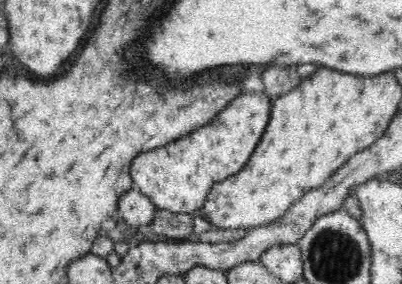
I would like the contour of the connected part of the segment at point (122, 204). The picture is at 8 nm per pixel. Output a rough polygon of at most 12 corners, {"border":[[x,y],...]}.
{"border":[[140,190],[126,191],[117,215],[132,227],[150,225],[156,206]]}

